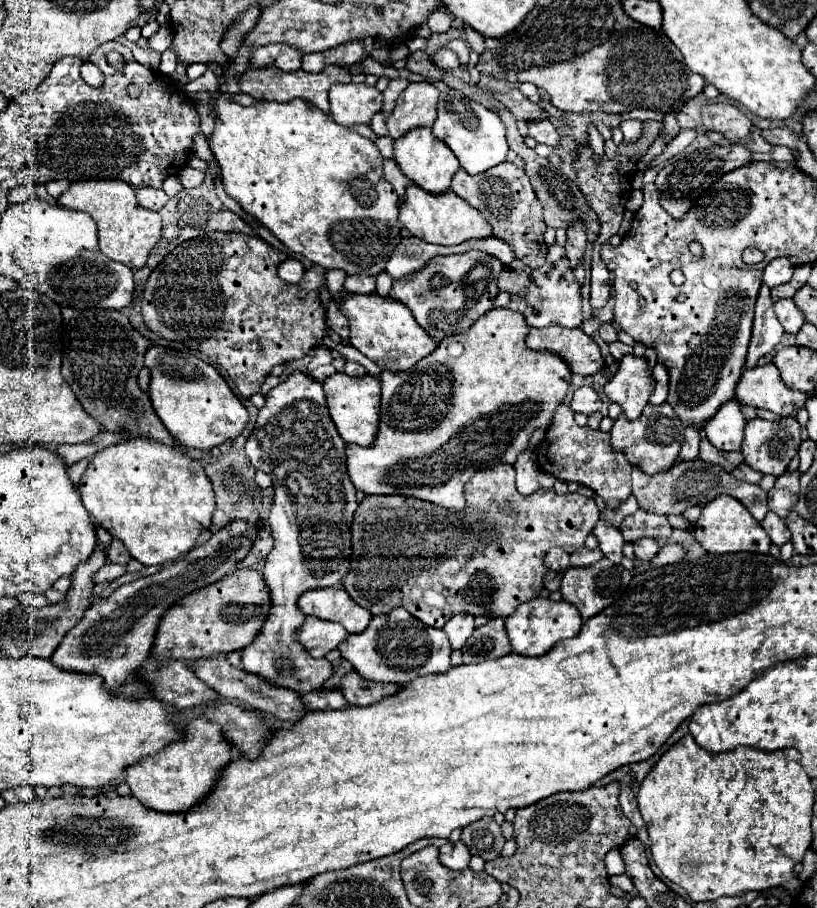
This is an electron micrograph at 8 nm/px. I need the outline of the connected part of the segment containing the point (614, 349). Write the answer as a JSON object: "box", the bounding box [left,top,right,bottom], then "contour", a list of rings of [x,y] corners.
{"box":[608,340,632,360],"contour":[[[620,340],[610,342],[608,346],[610,346],[610,354],[612,354],[612,358],[614,358],[614,360],[622,360],[626,354],[632,354],[632,346],[622,344]]]}

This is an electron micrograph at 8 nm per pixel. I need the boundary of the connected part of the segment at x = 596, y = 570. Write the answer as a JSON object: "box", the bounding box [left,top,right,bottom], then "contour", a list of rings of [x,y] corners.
{"box":[560,558,632,620],"contour":[[[600,558],[592,566],[568,568],[560,582],[560,594],[562,594],[562,600],[574,604],[580,610],[582,620],[588,620],[592,616],[596,616],[598,612],[602,612],[606,606],[610,606],[626,590],[626,584],[630,580],[632,580],[632,574],[626,568],[610,562],[608,558]]]}

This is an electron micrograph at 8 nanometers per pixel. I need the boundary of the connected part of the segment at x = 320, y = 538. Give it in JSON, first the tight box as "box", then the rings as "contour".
{"box":[242,372,358,692],"contour":[[[294,372],[288,380],[272,388],[266,394],[264,408],[260,408],[258,412],[252,436],[248,436],[246,440],[246,452],[256,470],[270,474],[276,496],[274,496],[274,506],[270,512],[274,548],[268,554],[266,566],[262,572],[266,588],[270,592],[272,608],[268,612],[264,626],[256,634],[254,642],[242,650],[242,668],[244,672],[264,678],[270,684],[284,686],[294,692],[300,692],[300,690],[310,692],[314,688],[320,688],[322,682],[332,676],[332,668],[326,658],[312,658],[300,644],[296,632],[304,624],[306,616],[302,616],[296,602],[300,594],[304,594],[306,590],[334,586],[342,582],[342,578],[346,576],[346,570],[350,570],[350,536],[352,536],[350,524],[358,508],[356,488],[352,486],[346,472],[346,456],[344,456],[346,442],[336,432],[336,426],[328,414],[322,384],[316,380],[310,380],[308,374]]]}

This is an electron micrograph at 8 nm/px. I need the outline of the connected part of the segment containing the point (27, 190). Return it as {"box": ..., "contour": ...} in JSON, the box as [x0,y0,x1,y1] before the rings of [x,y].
{"box":[8,184,34,204],"contour":[[[20,184],[20,186],[16,186],[16,188],[12,188],[12,190],[8,192],[8,200],[10,200],[12,204],[18,204],[18,202],[28,200],[32,194],[34,194],[32,184]]]}

